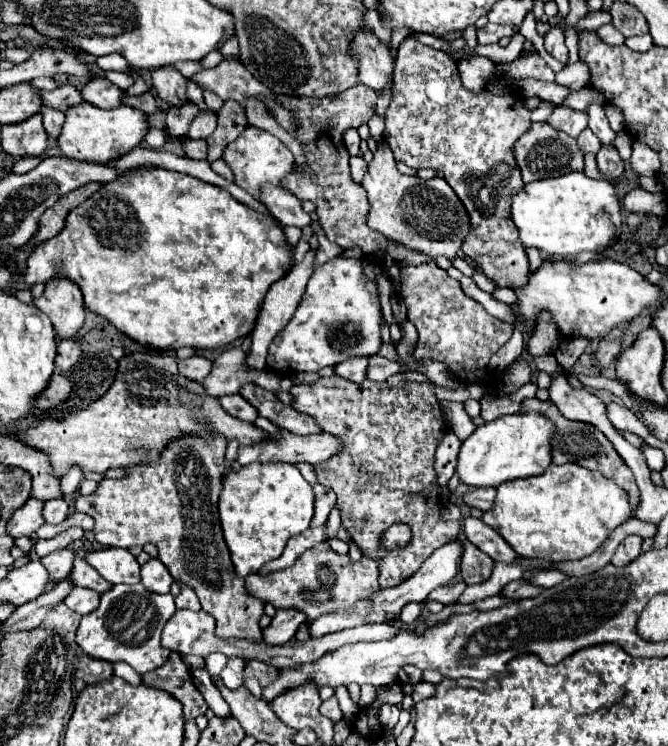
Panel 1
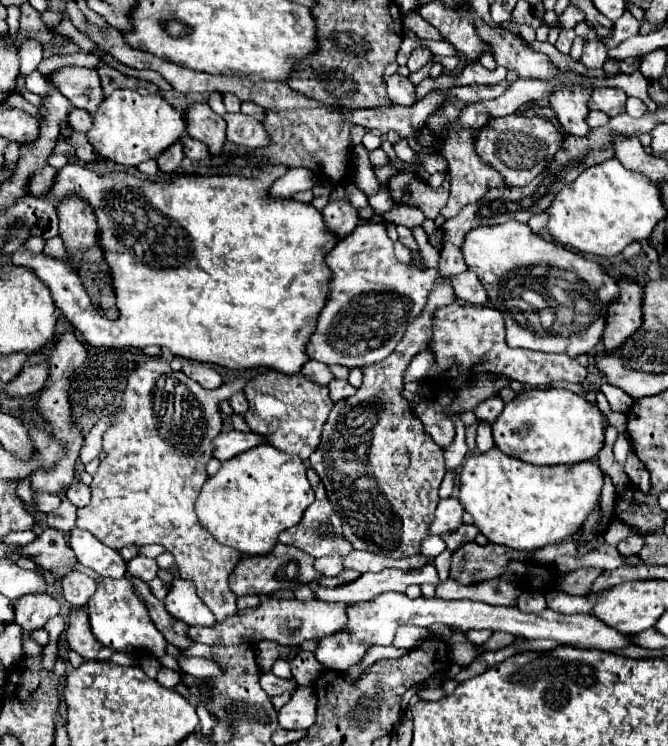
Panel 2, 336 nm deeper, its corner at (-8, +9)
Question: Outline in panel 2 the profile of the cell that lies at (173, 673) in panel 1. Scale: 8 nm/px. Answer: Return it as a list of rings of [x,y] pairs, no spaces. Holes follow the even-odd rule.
[[[162,667],[162,669],[158,671],[158,677],[156,677],[156,681],[158,681],[160,685],[168,687],[168,689],[174,689],[174,687],[180,683],[180,675],[178,675],[176,671],[172,671],[172,669],[166,669],[166,667]]]

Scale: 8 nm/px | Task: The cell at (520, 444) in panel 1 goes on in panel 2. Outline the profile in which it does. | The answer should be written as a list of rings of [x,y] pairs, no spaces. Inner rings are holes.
[[[526,389],[518,393],[510,403],[504,405],[500,417],[492,423],[494,447],[510,457],[526,461],[530,465],[558,465],[558,463],[578,463],[578,461],[596,461],[598,451],[604,445],[604,425],[600,409],[590,405],[582,395],[576,395],[566,389]]]

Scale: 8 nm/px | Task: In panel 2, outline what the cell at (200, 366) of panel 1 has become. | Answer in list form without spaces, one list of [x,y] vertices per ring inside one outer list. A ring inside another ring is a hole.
[[[184,363],[184,365],[182,365],[182,371],[184,371],[190,379],[198,381],[198,383],[200,383],[202,387],[206,387],[206,389],[220,387],[220,383],[222,383],[220,373],[218,373],[216,369],[212,369],[212,367],[208,367],[208,365],[200,365],[200,363]]]

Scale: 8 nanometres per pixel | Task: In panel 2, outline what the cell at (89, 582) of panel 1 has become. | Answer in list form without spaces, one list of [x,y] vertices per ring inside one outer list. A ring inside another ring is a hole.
[[[46,529],[30,545],[26,545],[20,555],[30,555],[44,569],[50,571],[56,579],[64,579],[68,573],[76,571],[76,555],[66,543],[64,535],[56,529]]]

